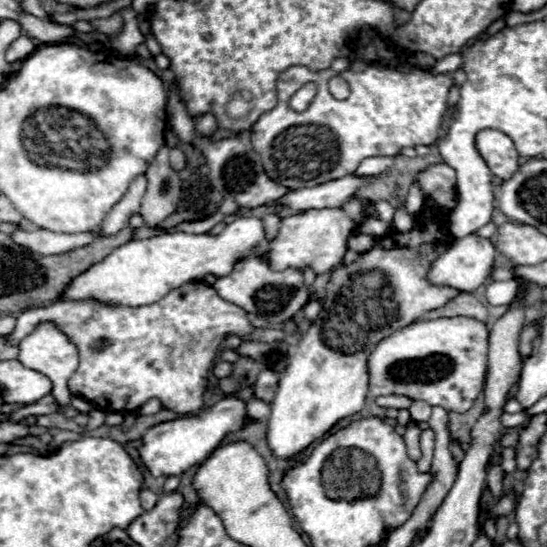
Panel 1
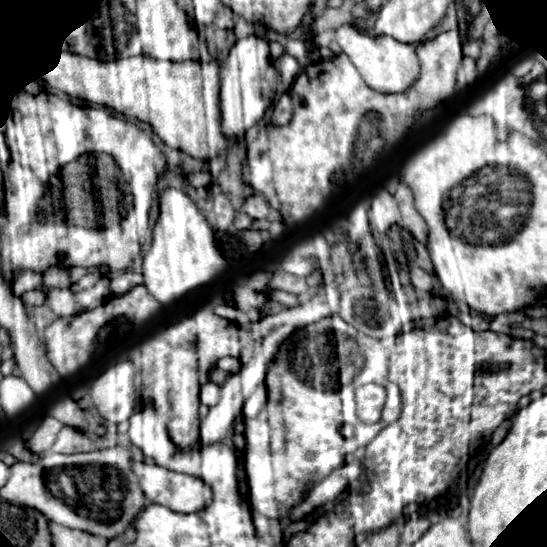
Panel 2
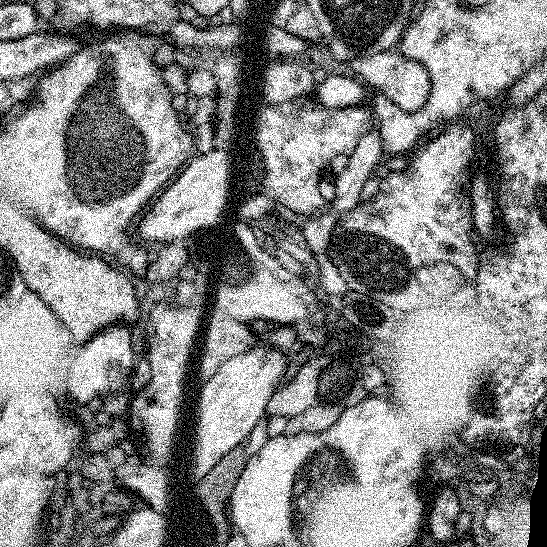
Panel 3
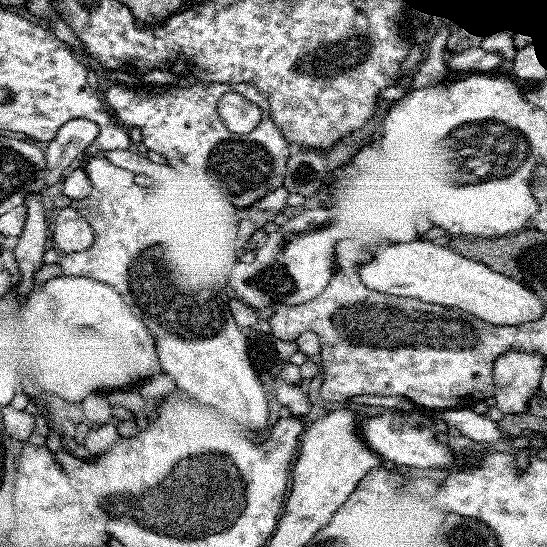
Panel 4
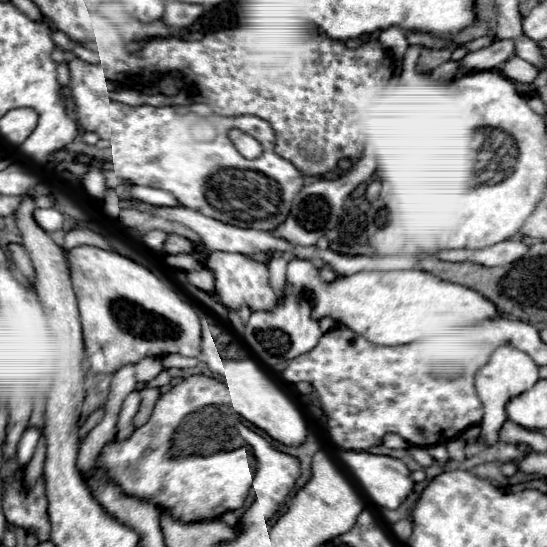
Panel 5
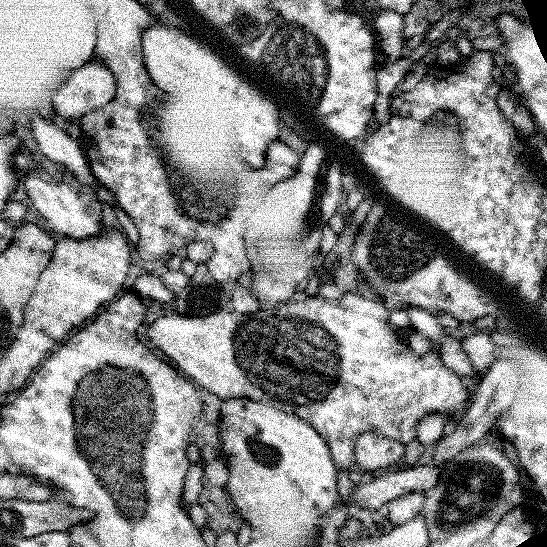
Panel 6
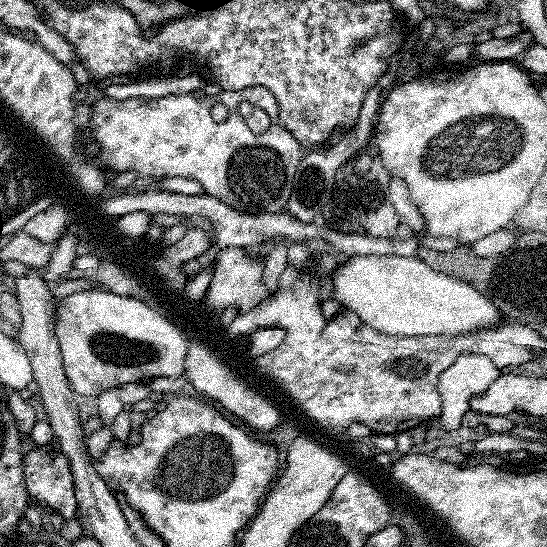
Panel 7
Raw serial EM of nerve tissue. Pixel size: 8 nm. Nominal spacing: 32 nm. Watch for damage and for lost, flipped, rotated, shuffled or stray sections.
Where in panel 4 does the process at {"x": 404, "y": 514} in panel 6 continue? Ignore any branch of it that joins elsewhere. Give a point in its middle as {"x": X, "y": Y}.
{"x": 11, "y": 224}

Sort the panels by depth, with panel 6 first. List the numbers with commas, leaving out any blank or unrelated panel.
6, 4, 3, 2, 7, 5, 1

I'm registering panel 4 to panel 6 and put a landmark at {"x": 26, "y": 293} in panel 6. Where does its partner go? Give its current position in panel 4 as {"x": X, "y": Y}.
{"x": 342, "y": 511}

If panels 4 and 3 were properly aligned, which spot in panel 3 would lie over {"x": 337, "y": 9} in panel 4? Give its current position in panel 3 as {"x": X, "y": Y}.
{"x": 529, "y": 392}

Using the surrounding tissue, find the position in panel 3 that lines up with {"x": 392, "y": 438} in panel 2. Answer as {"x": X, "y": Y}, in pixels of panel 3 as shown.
{"x": 490, "y": 286}

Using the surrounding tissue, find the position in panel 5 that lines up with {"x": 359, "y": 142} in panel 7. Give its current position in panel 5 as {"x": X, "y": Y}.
{"x": 368, "y": 172}

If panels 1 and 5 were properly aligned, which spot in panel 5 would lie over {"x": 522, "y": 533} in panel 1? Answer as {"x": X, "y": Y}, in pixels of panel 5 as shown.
{"x": 0, "y": 538}

